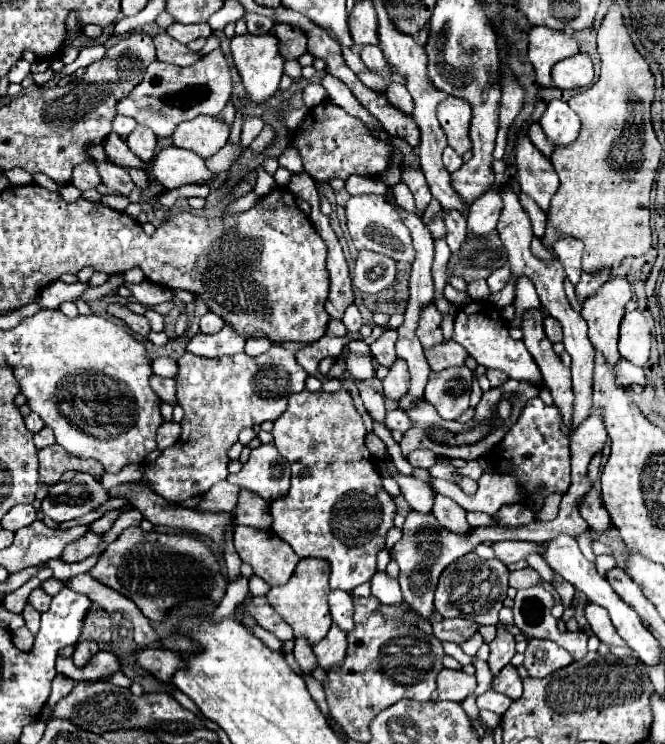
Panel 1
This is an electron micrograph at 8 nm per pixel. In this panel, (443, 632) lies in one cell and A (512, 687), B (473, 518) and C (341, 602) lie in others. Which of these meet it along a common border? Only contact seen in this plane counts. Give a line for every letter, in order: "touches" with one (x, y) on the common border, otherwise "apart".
A: apart
B: apart
C: apart

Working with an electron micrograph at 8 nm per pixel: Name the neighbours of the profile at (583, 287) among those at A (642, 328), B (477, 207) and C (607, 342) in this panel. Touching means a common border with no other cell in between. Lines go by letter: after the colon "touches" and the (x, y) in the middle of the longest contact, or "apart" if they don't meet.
A: apart
B: apart
C: touches (596, 290)

